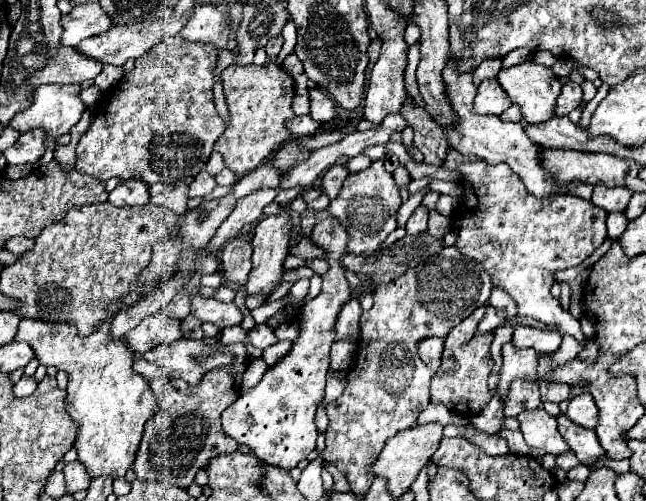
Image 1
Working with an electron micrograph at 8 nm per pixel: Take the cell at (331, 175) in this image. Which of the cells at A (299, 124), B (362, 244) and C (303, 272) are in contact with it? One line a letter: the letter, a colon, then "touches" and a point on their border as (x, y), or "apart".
A: apart
B: touches (341, 186)
C: apart

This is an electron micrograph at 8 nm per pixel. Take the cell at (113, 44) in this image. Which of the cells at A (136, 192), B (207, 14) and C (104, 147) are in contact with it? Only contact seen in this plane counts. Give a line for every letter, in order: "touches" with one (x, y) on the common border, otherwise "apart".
A: apart
B: touches (185, 24)
C: touches (157, 44)

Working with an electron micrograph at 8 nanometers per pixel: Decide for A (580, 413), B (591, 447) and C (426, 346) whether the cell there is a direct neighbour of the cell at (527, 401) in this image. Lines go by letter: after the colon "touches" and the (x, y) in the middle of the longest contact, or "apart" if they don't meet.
A: apart
B: apart
C: apart

